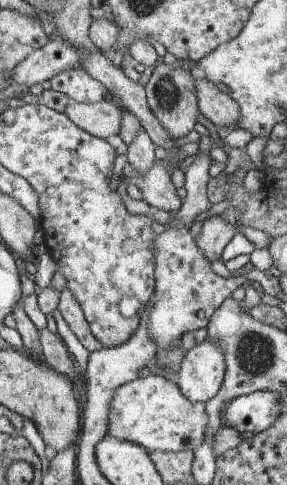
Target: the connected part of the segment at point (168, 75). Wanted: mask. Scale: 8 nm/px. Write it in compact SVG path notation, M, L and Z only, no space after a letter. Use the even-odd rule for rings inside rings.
M161 60L155 66L153 75L149 83L144 87L146 90L146 99L153 117L159 121L159 125L169 133L169 137L176 141L184 137L194 129L194 125L199 117L197 99L195 99L194 78L190 71L183 67L171 67L165 65Z

